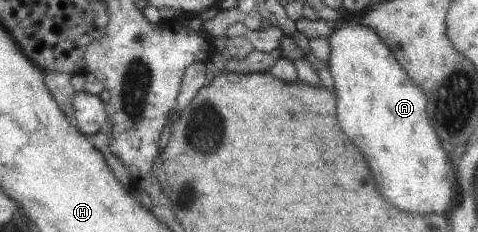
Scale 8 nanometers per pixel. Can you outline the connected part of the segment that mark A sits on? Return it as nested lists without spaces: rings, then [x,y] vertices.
[[[342,17],[335,20],[335,29],[329,36],[330,53],[326,64],[334,82],[337,120],[343,132],[367,156],[379,192],[397,208],[409,212],[437,212],[443,214],[451,207],[456,196],[454,161],[443,151],[441,140],[429,124],[426,111],[427,97],[409,78],[391,49],[372,28]]]

